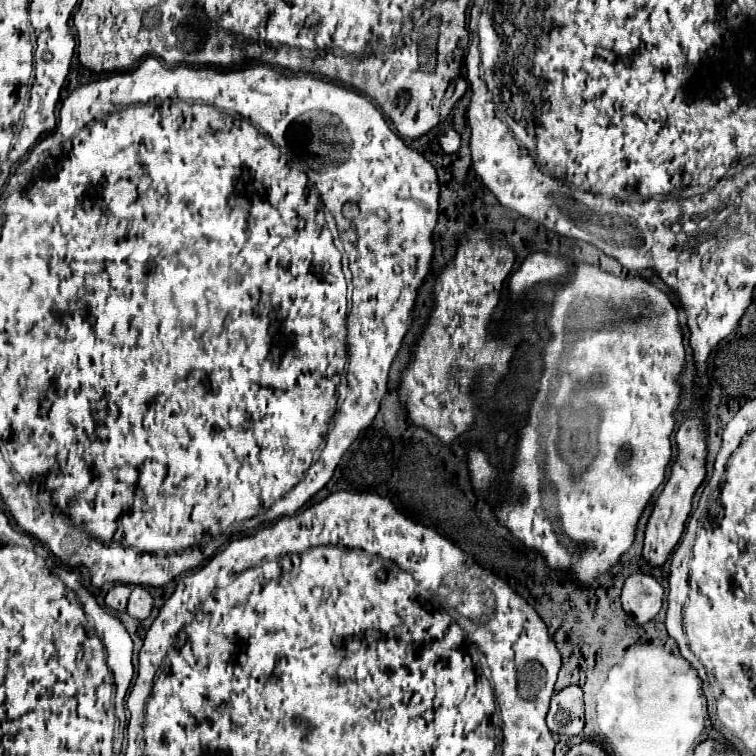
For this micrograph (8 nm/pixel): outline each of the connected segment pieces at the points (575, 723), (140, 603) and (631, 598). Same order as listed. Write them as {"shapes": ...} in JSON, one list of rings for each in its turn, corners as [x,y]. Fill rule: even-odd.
{"shapes":[[[[578,685],[564,687],[552,695],[548,711],[548,729],[558,735],[578,735],[584,729],[584,699]]],[[[134,587],[134,591],[130,593],[130,599],[128,599],[128,607],[126,607],[126,613],[134,619],[146,619],[152,611],[152,605],[154,605],[154,599],[150,597],[150,593],[142,587]]],[[[648,573],[630,575],[622,589],[622,607],[638,623],[648,623],[662,607],[662,585]]]]}

